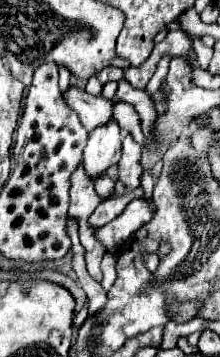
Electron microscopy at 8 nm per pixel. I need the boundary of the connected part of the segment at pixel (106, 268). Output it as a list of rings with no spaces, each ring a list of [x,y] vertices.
[[[107,251],[101,260],[101,270],[103,270],[103,279],[101,286],[105,291],[109,291],[116,280],[115,256]]]

